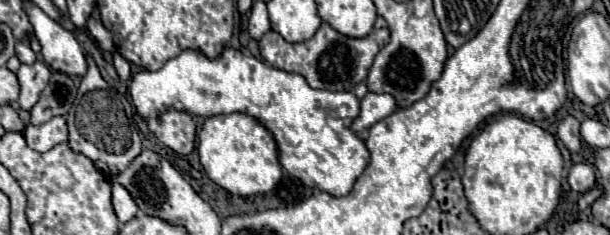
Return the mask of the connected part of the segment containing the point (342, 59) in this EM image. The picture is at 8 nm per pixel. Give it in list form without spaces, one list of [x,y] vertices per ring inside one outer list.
[[[323,22],[311,40],[299,42],[299,44],[285,42],[283,36],[279,36],[277,32],[267,32],[259,40],[259,50],[261,50],[261,56],[265,58],[267,64],[281,68],[281,70],[287,70],[287,72],[301,74],[311,88],[353,90],[359,82],[363,82],[367,78],[367,72],[373,64],[373,58],[387,42],[389,42],[387,28],[373,30],[365,38],[349,38],[349,36],[339,34],[329,24]]]

